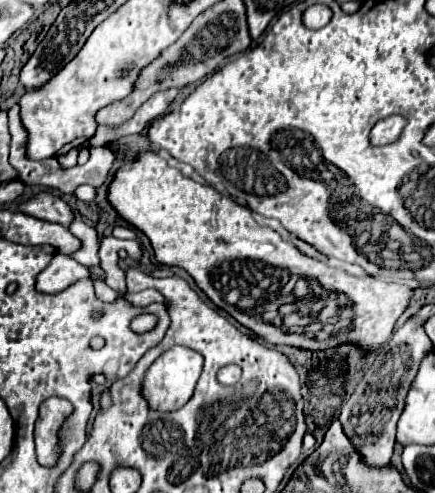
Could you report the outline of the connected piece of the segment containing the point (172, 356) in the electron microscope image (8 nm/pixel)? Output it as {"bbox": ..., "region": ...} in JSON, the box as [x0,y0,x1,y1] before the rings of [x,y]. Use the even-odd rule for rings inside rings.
{"bbox":[143,346,203,412],"region":[[[171,346],[169,350],[165,350],[147,370],[147,376],[143,380],[143,396],[147,396],[147,402],[151,404],[151,408],[159,410],[159,412],[171,412],[181,408],[183,404],[187,404],[199,374],[203,368],[203,356],[187,346]],[[195,354],[195,358],[193,358]],[[189,360],[195,360],[193,366],[189,366]]]}

